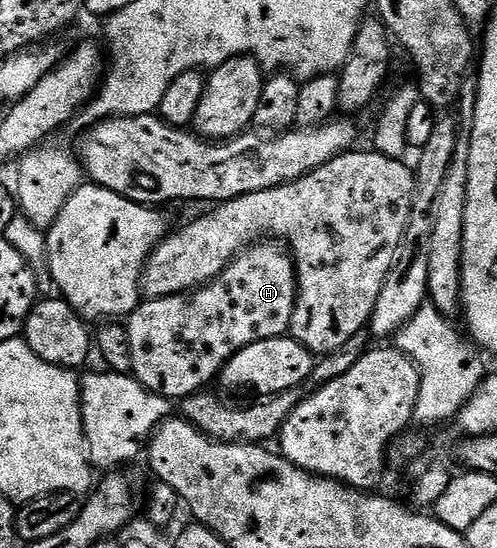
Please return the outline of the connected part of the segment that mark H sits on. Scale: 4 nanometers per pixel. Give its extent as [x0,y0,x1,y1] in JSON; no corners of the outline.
[125,239,297,399]

